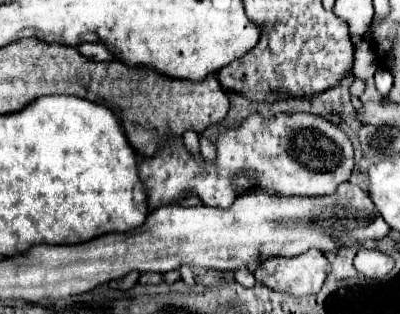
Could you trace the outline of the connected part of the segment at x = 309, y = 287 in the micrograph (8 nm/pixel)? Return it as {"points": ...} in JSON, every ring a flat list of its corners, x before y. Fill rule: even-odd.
{"points":[[310,249,296,257,270,257,256,271,254,277,262,285,294,295,312,295,322,289,328,261,320,249]]}

